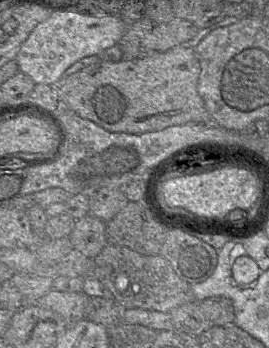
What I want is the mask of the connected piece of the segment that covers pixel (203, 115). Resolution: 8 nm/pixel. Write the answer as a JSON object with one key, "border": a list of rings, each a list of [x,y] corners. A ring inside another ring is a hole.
{"border":[[[179,44],[144,58],[100,61],[62,78],[55,87],[61,104],[81,118],[109,132],[143,134],[211,119],[197,90],[199,75],[200,64],[194,48]]]}

